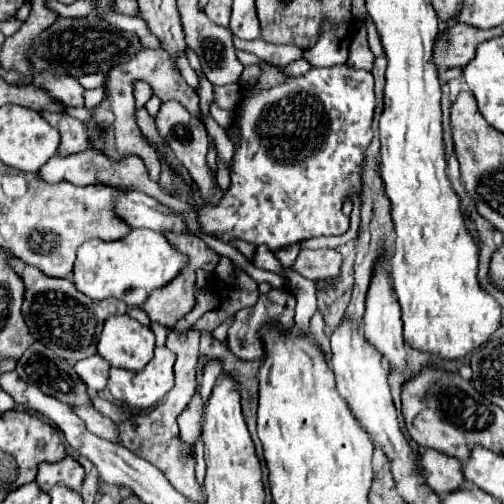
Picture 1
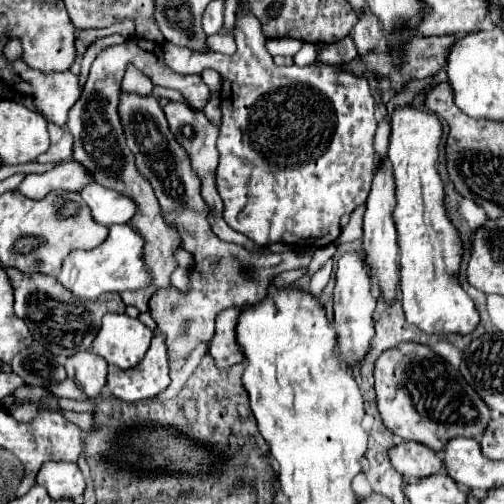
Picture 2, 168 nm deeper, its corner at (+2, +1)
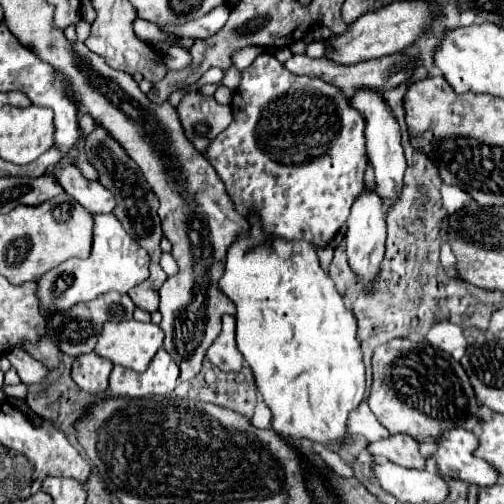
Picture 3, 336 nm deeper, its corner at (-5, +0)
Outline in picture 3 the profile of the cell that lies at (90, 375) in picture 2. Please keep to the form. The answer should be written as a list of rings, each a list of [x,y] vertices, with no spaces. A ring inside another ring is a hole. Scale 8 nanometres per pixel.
[[[88,352],[74,360],[72,380],[84,392],[104,394],[108,390],[110,372],[112,372],[112,362],[108,362],[106,358],[100,358],[96,352]]]

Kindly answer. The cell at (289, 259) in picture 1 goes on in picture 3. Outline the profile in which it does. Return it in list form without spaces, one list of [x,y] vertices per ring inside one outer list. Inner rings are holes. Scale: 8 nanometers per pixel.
[[[196,92],[186,94],[176,110],[184,134],[202,154],[204,150],[208,150],[208,142],[212,142],[212,138],[216,138],[216,134],[220,134],[232,122],[230,106],[222,106],[212,100],[212,96],[204,98]]]

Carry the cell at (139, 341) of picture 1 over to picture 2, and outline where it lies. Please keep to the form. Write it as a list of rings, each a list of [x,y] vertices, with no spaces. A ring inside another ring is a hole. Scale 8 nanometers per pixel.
[[[107,313],[93,341],[93,351],[107,363],[125,369],[137,365],[145,357],[151,337],[153,331],[139,319],[131,319],[125,313]]]

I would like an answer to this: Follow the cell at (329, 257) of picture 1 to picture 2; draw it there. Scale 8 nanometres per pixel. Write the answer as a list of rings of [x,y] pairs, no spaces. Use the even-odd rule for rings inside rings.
[[[121,91],[119,95],[119,117],[121,117],[121,123],[123,123],[123,129],[125,129],[125,139],[127,139],[127,147],[131,149],[131,153],[135,155],[137,159],[137,169],[139,173],[151,183],[153,187],[153,193],[155,197],[159,199],[159,205],[161,205],[161,215],[165,219],[167,225],[173,225],[175,231],[179,233],[181,237],[181,249],[185,249],[191,257],[193,257],[193,263],[191,263],[191,269],[189,269],[189,289],[183,293],[175,287],[169,287],[169,289],[157,289],[149,301],[149,313],[153,317],[153,321],[157,323],[157,333],[165,335],[165,345],[167,345],[167,355],[169,355],[169,361],[171,363],[179,363],[179,361],[185,361],[189,357],[189,353],[199,345],[199,343],[209,343],[213,333],[215,333],[215,317],[219,311],[223,309],[229,309],[229,307],[247,307],[247,305],[253,305],[257,303],[263,293],[265,293],[265,287],[269,283],[271,277],[277,277],[279,273],[283,271],[289,271],[289,269],[299,269],[299,267],[307,267],[309,261],[311,261],[311,255],[313,255],[313,249],[309,249],[309,253],[305,257],[297,255],[295,251],[287,251],[287,253],[273,253],[269,249],[261,249],[257,253],[253,251],[247,251],[245,247],[241,245],[235,245],[235,243],[225,243],[221,241],[213,231],[211,231],[211,225],[209,225],[209,205],[203,201],[201,197],[201,181],[197,177],[197,173],[191,169],[191,161],[185,153],[185,149],[175,141],[173,133],[169,131],[169,125],[167,125],[167,119],[165,119],[165,113],[163,109],[159,107],[159,99],[155,99],[153,95],[137,95],[137,93],[127,93],[127,91]],[[243,269],[243,271],[241,271]],[[251,271],[253,273],[253,279],[249,279],[245,273]]]

